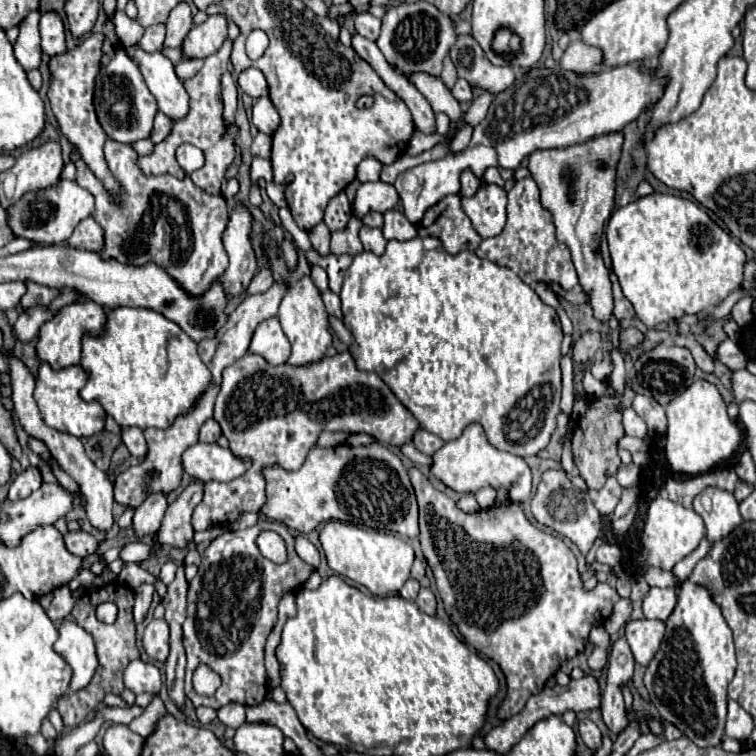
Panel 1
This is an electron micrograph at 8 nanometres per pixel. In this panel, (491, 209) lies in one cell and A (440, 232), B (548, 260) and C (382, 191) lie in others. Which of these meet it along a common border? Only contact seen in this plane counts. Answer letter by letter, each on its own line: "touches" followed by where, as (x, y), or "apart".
A: touches (469, 219)
B: touches (505, 220)
C: apart

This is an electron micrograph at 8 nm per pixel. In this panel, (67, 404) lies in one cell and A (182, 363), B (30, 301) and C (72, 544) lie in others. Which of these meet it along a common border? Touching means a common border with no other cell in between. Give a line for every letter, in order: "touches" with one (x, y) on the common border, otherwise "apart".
A: touches (84, 385)
B: apart
C: apart

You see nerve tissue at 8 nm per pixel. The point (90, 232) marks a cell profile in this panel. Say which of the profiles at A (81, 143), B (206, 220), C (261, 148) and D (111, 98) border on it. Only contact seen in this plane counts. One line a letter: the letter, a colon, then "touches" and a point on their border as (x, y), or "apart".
A: apart
B: touches (103, 231)
C: apart
D: apart

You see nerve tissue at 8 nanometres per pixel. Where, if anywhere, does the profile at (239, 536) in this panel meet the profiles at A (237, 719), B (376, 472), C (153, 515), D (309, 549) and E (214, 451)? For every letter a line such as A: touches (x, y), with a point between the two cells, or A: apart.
A: touches (232, 701)
B: touches (280, 521)
C: apart
D: touches (299, 556)
E: apart

